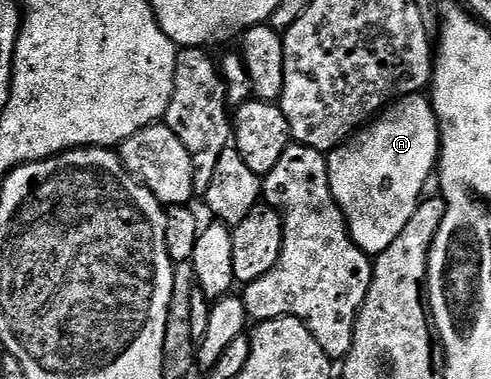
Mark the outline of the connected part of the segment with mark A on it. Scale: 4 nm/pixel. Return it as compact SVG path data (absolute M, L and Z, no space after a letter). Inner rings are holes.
M424 92L401 96L388 105L371 122L364 125L354 136L327 153L330 190L337 206L342 210L348 232L361 250L369 254L379 254L402 234L402 226L410 222L414 210L425 195L428 175L433 175L440 154L440 123L431 99Z

